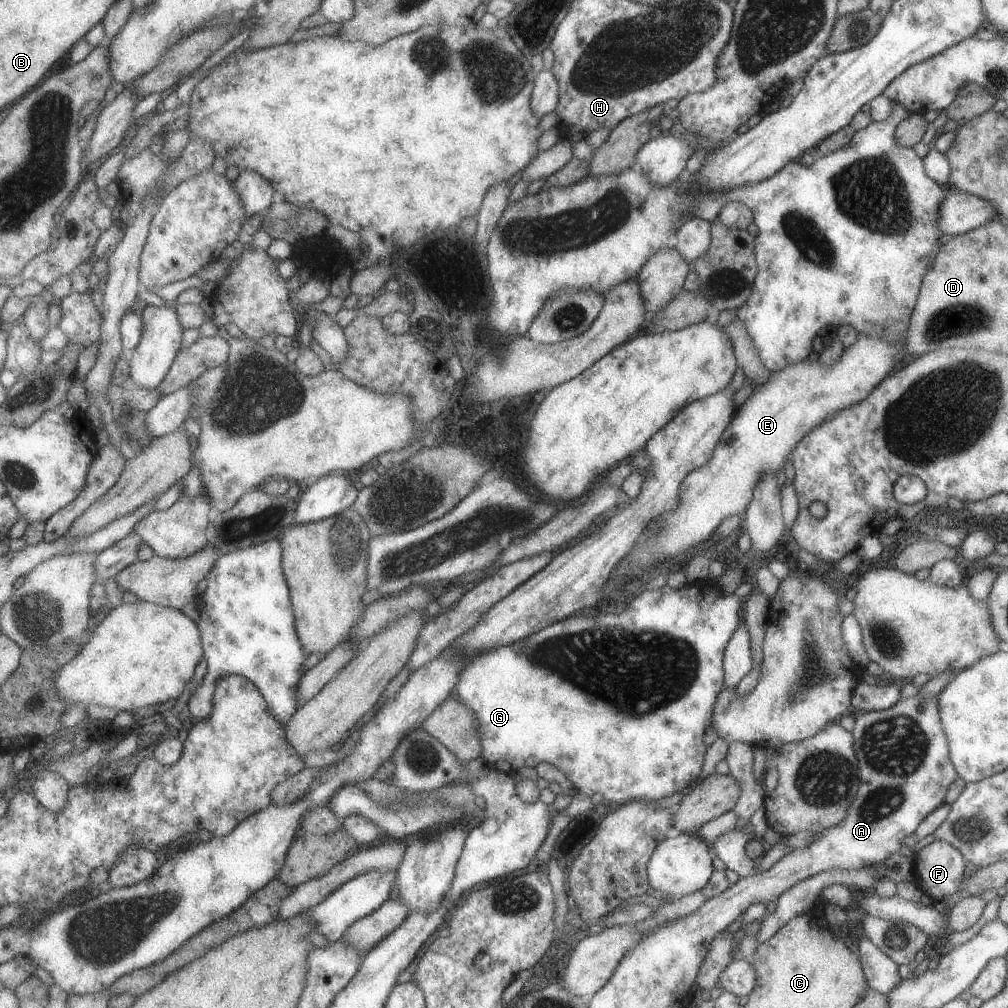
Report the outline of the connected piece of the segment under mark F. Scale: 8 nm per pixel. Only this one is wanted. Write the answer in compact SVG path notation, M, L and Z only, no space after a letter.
M934 840L913 853L912 874L913 881L921 888L923 894L932 898L934 905L942 905L946 898L959 890L963 878L966 860L961 853L947 842Z

